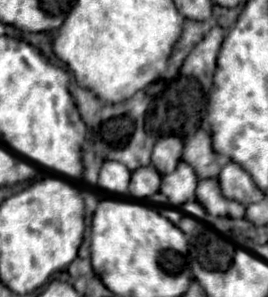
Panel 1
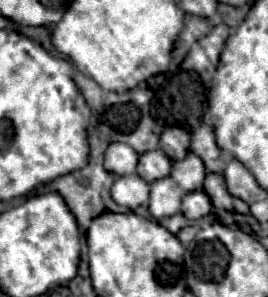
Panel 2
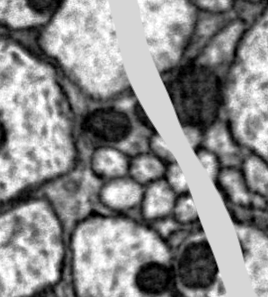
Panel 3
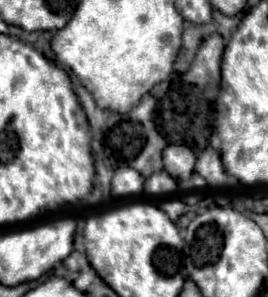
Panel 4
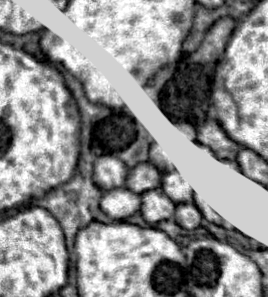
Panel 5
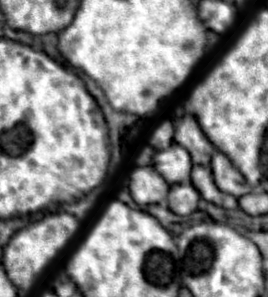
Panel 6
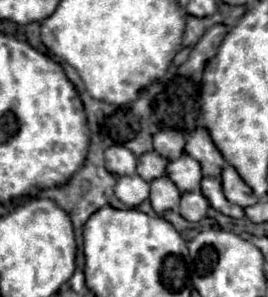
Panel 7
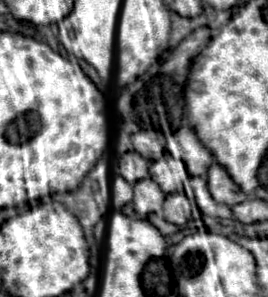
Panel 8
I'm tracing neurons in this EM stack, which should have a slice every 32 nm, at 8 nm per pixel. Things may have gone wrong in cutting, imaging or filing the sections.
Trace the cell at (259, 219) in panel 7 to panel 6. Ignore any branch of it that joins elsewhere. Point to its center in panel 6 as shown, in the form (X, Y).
(255, 203)

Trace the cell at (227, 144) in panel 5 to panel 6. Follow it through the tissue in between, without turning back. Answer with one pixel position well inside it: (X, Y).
(189, 135)

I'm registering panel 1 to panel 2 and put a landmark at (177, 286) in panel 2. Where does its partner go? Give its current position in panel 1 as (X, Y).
(182, 276)

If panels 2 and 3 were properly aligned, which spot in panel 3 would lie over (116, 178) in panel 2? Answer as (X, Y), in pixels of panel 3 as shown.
(106, 181)

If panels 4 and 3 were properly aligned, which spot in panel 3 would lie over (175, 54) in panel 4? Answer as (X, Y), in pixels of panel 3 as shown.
(187, 42)

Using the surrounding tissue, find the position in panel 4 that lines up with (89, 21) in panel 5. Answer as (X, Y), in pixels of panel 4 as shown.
(88, 41)

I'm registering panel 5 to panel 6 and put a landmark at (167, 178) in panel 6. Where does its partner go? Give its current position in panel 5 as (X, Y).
(173, 198)

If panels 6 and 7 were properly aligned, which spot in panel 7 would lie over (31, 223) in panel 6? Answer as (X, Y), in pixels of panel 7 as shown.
(13, 209)

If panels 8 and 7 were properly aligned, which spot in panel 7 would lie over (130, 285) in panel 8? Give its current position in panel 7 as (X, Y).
(150, 280)

